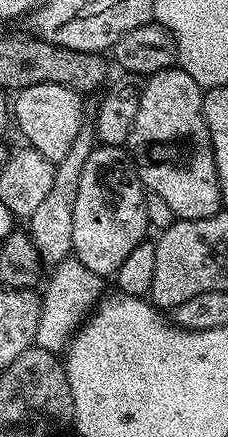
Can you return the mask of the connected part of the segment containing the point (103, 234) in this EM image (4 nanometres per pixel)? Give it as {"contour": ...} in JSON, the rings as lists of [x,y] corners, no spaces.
{"contour":[[[95,146],[84,161],[80,189],[76,189],[76,209],[72,209],[73,258],[98,276],[113,276],[124,257],[147,238],[146,197],[127,152],[122,147]]]}

